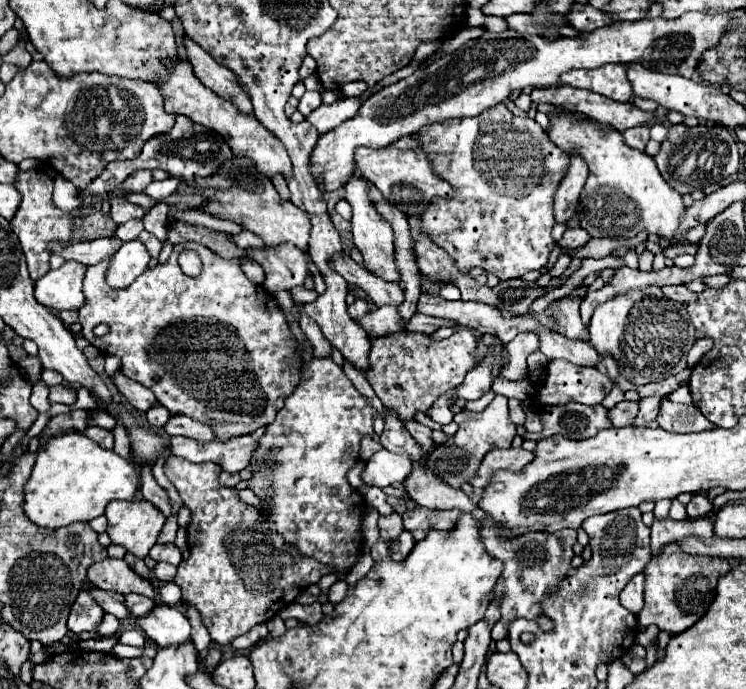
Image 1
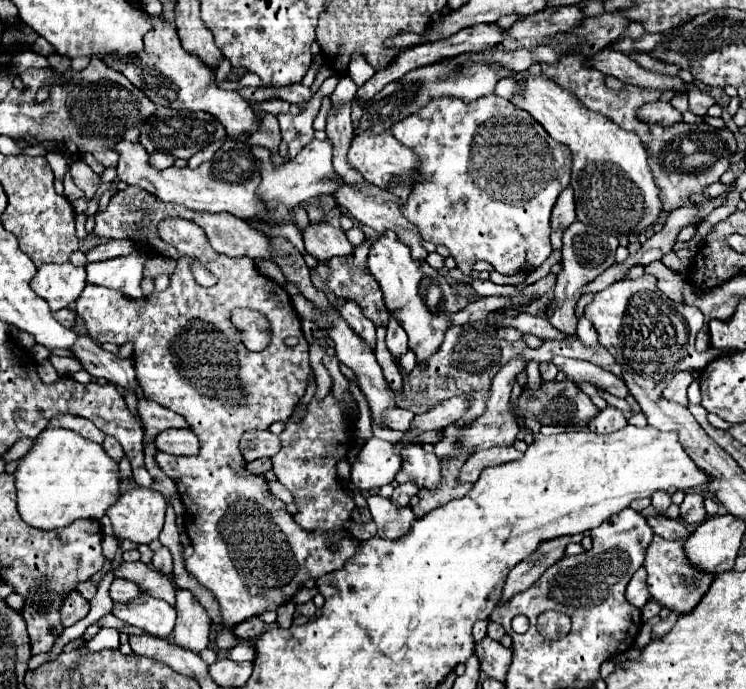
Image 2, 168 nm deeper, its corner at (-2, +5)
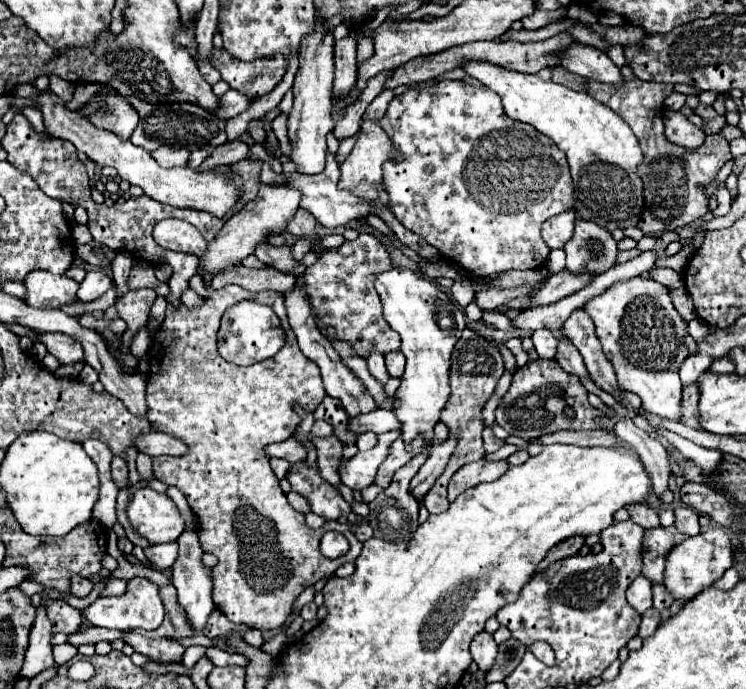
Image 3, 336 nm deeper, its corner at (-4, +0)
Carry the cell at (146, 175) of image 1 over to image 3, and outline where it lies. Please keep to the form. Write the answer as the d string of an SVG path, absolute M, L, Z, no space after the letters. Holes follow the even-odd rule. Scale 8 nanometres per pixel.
M160 147L158 151L152 153L152 157L162 165L162 167L186 167L190 159L190 151L186 149L174 149L174 147Z

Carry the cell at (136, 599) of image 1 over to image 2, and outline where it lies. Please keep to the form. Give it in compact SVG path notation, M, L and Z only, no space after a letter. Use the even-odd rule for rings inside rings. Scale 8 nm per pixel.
M114 580L110 586L110 596L114 602L132 602L142 594L142 590L130 580Z

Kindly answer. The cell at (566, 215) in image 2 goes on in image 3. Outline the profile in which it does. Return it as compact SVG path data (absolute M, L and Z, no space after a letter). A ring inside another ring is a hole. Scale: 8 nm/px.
M564 211L542 225L542 239L550 249L562 249L574 233L574 211Z

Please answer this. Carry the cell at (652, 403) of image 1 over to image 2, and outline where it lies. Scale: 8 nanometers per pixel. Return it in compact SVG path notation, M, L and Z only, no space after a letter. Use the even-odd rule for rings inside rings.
M690 370L686 372L678 372L672 382L664 388L664 394L662 398L668 398L670 402L676 402L676 404L682 404L682 406L688 406L688 396L686 396L686 390L692 382L692 376L690 376Z

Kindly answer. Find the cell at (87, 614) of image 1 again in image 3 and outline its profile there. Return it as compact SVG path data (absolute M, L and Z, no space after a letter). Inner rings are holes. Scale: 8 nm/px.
M64 601L46 603L46 613L50 615L50 623L54 627L54 633L68 635L68 633L76 633L80 629L82 613Z

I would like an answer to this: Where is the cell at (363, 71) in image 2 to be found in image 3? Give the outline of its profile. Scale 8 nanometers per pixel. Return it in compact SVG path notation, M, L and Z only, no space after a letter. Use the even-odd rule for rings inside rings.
M358 37L358 63L370 59L374 53L374 41L372 37Z

